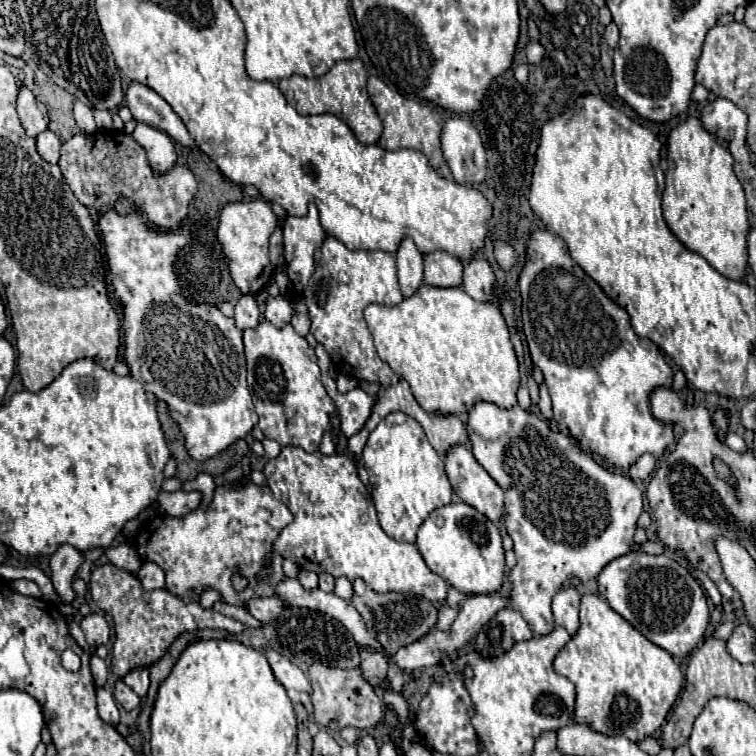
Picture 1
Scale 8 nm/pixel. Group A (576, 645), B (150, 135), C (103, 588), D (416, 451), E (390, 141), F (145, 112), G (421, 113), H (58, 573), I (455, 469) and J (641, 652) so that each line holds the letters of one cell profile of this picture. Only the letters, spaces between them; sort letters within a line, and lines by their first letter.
A J
B
C
D
E G
F
H
I

